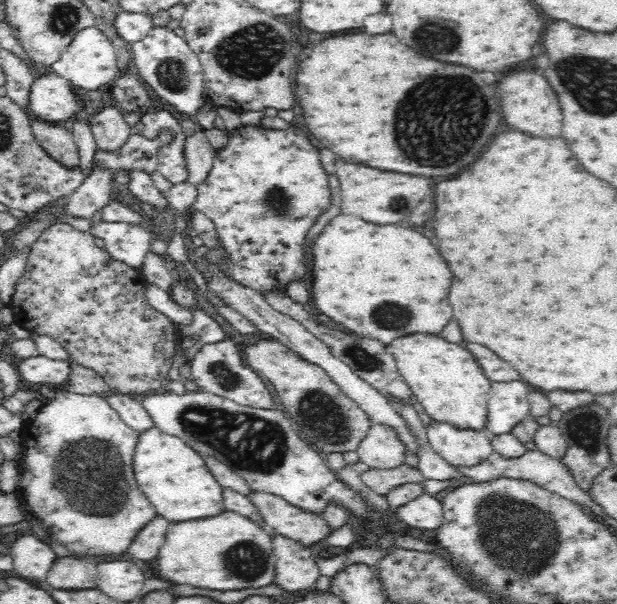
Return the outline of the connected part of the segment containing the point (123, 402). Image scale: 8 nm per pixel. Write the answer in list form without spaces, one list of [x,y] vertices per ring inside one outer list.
[[[124,393],[108,396],[107,401],[118,411],[122,420],[136,432],[143,433],[156,427],[152,415],[144,408],[140,397]]]

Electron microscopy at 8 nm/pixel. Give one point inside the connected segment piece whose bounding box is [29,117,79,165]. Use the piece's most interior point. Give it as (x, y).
(58, 142)

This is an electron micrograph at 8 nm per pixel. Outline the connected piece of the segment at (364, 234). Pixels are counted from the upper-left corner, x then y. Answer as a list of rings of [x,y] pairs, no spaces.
[[[340,214],[340,216],[334,216],[330,220],[330,224],[324,226],[322,234],[316,238],[314,242],[314,298],[316,298],[316,304],[318,308],[340,320],[346,328],[356,333],[357,335],[374,339],[378,342],[382,342],[384,345],[390,345],[395,338],[402,338],[410,334],[430,334],[430,336],[440,336],[440,332],[444,330],[444,326],[450,322],[452,318],[452,310],[450,310],[450,304],[448,304],[448,290],[450,290],[450,284],[452,284],[452,272],[446,264],[446,260],[442,258],[442,254],[438,252],[438,248],[430,242],[430,238],[426,238],[422,232],[418,230],[412,230],[408,226],[400,226],[400,224],[372,224],[368,220],[362,220],[362,218],[356,218],[356,216],[346,216],[346,214]]]

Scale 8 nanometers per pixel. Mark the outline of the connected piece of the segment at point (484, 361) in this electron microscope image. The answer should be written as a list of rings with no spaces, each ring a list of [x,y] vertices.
[[[464,342],[460,346],[468,354],[471,354],[471,357],[476,360],[476,364],[482,369],[486,378],[492,383],[521,380],[520,376],[516,376],[516,372],[508,364],[504,364],[496,354],[488,352],[488,348],[484,348],[480,344],[472,344],[472,342]]]

